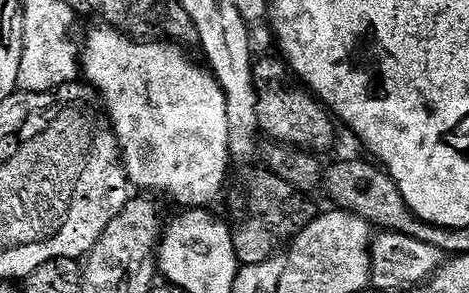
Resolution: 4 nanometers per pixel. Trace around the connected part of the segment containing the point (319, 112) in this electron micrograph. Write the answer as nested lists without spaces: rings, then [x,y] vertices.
[[[265,57],[262,61],[260,58],[255,65],[255,76],[259,82],[257,110],[261,129],[269,132],[274,142],[294,145],[297,149],[304,149],[306,153],[325,155],[337,141],[338,122],[333,113],[298,80],[288,64],[274,57]]]

